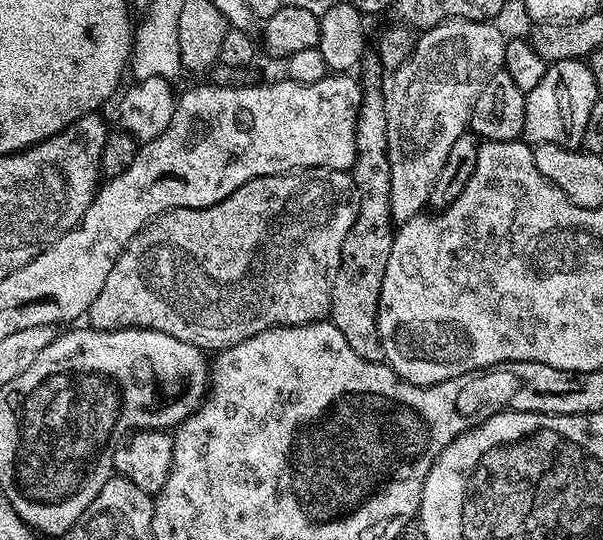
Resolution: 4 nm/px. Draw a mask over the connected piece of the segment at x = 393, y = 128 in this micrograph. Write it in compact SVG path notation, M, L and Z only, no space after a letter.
M448 18L446 22L428 27L418 37L417 46L411 52L409 59L398 70L392 71L390 78L393 79L390 82L388 79L385 90L385 107L387 108L387 148L389 149L389 163L391 164L391 216L394 223L400 224L411 220L416 214L422 213L426 209L435 180L439 176L439 172L443 172L443 163L447 160L447 152L451 152L451 144L455 144L455 140L459 140L459 136L463 136L469 130L469 117L475 108L475 100L479 100L479 92L483 92L487 80L491 80L491 76L495 76L495 72L504 67L507 34L504 34L496 26L497 24L493 20L476 22L466 18Z

